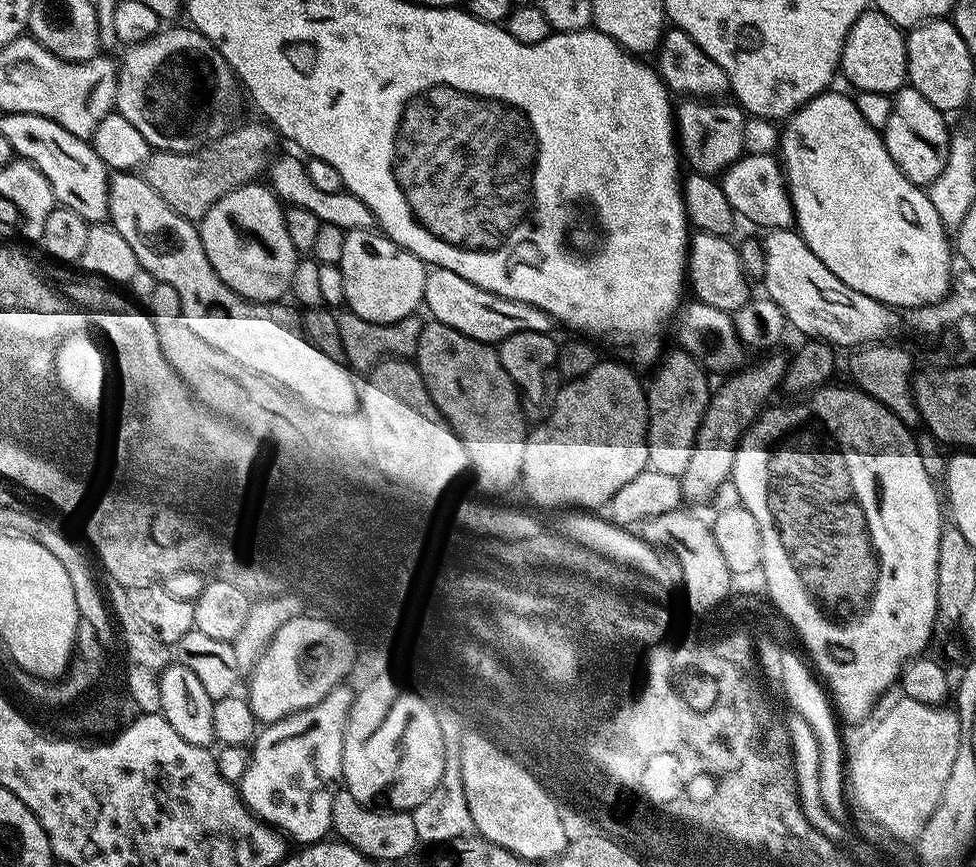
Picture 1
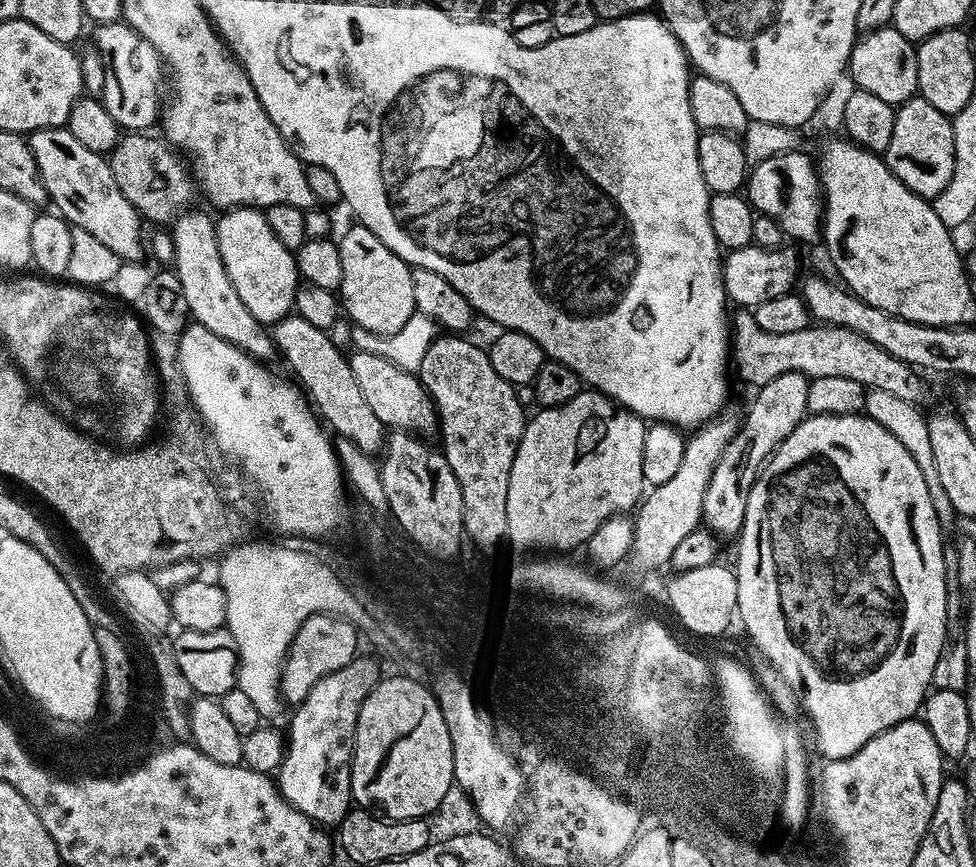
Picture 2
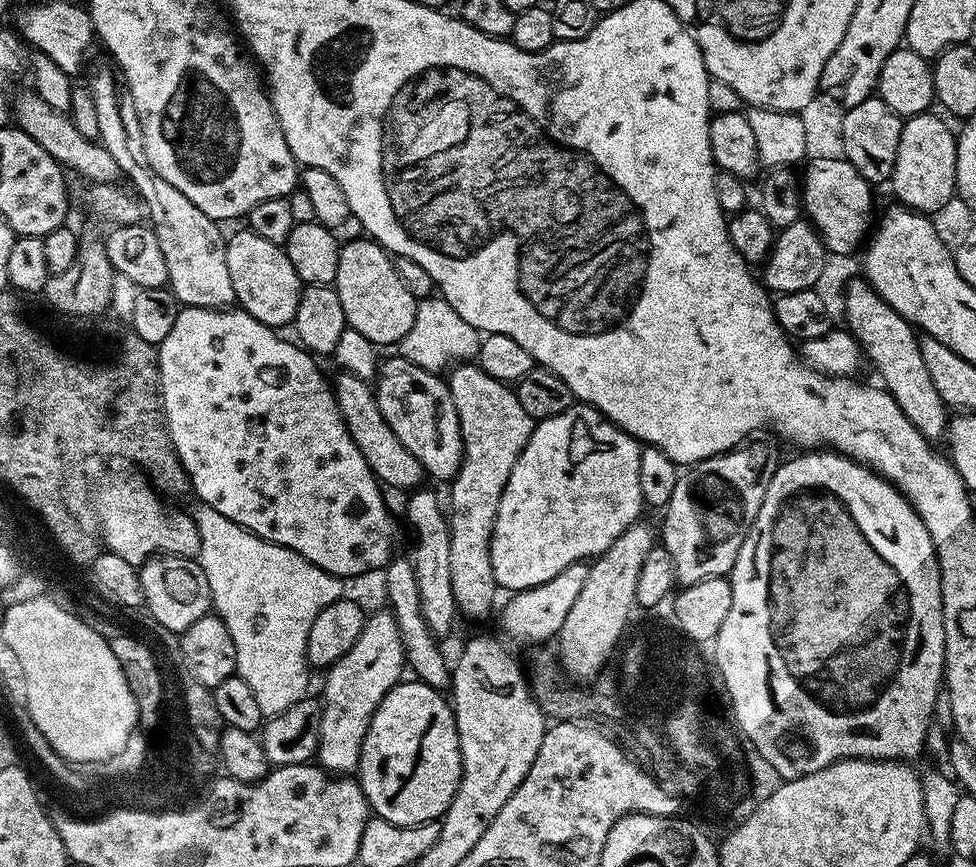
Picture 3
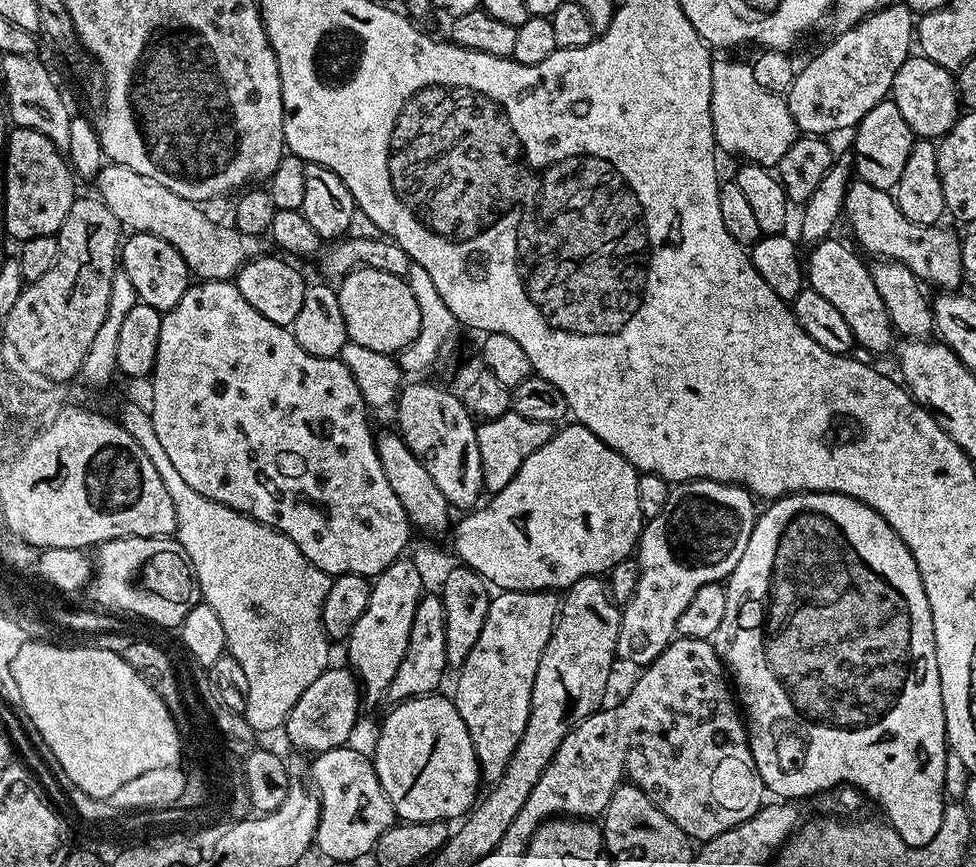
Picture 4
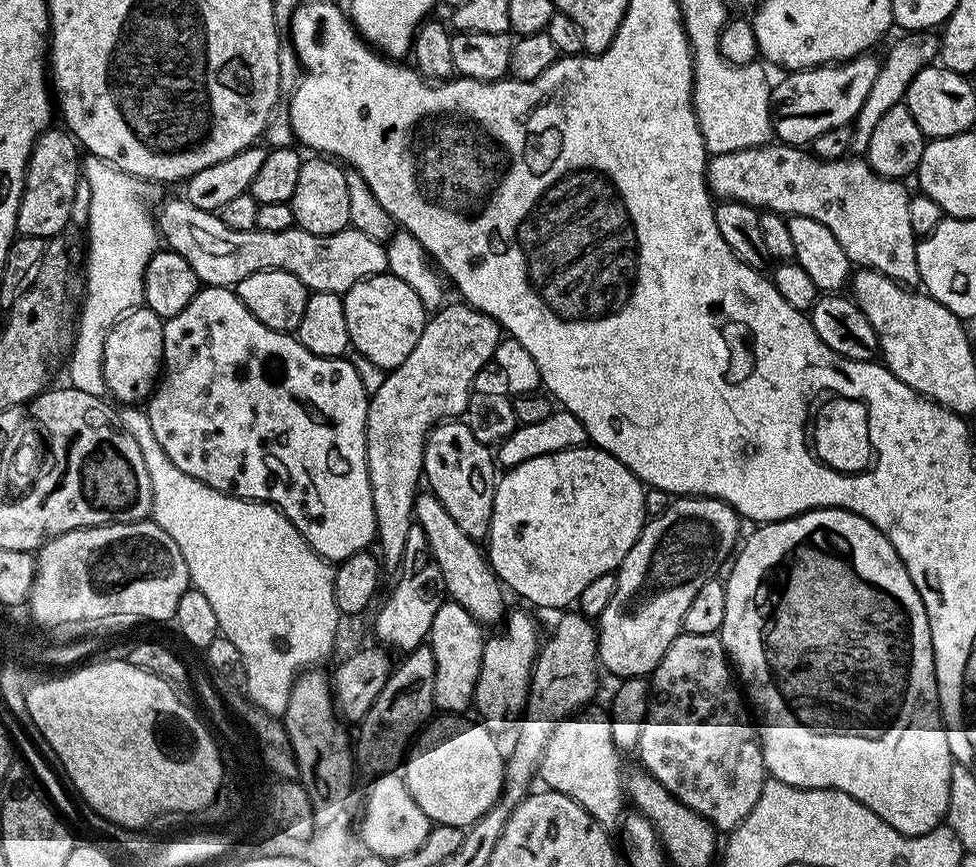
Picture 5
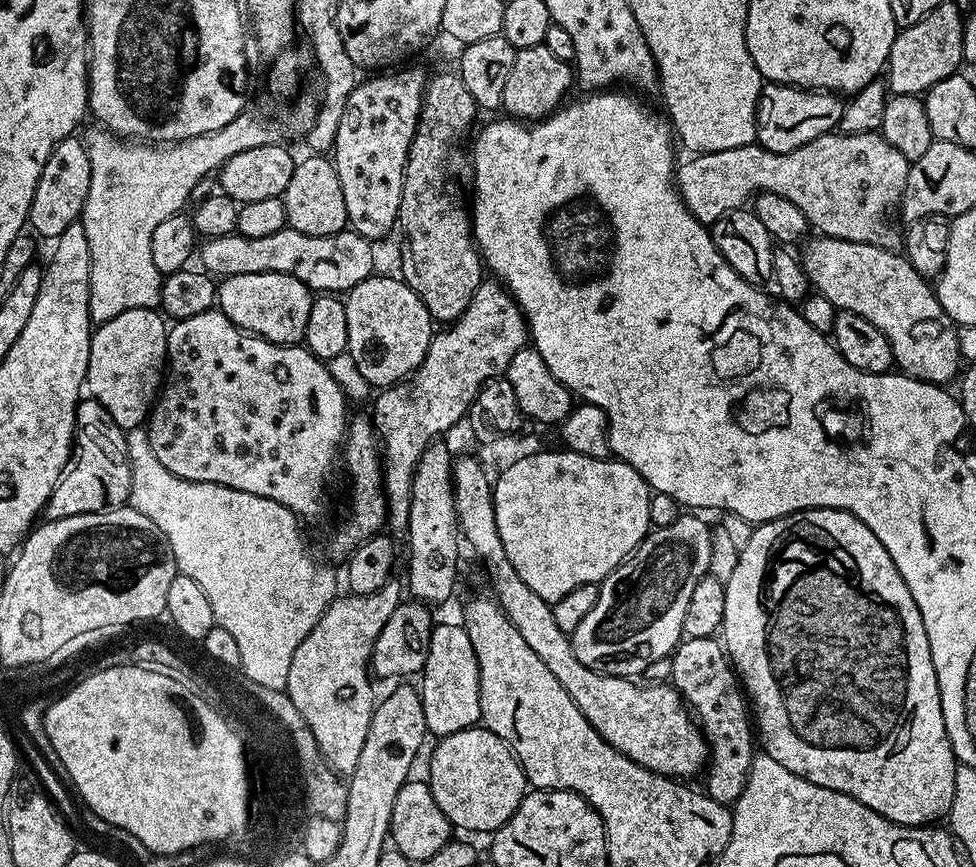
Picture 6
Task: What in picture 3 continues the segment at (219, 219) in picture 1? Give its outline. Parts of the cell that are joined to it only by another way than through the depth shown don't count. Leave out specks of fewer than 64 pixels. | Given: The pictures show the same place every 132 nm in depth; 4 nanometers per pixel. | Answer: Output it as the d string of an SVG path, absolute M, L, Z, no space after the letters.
M241 230L236 237L227 241L226 266L230 266L230 282L234 282L236 304L243 311L248 312L258 322L267 328L283 329L283 324L291 325L296 319L298 298L302 287L298 274L294 274L294 266L290 266L290 258L286 258L283 247L274 242L266 242L266 238L258 238L258 234Z

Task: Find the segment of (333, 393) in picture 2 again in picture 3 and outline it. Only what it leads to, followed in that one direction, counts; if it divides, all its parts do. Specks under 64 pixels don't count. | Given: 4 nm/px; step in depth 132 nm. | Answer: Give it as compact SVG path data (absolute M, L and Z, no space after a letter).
M341 371L340 377L334 380L336 405L346 422L346 430L350 430L350 438L354 438L354 446L362 450L362 458L370 466L370 470L376 475L381 485L392 488L408 488L416 490L426 480L426 473L418 458L406 450L401 439L391 430L386 418L382 416L376 401L376 393L373 385L361 377L356 377L350 372Z

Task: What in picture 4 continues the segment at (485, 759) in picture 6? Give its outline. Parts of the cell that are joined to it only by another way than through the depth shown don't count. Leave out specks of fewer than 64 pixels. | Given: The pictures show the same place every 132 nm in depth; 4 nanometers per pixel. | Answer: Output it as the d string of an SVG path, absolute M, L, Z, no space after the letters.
M440 695L413 696L392 706L376 736L376 752L371 753L372 765L376 768L378 782L382 782L382 790L386 790L386 798L390 798L397 817L410 824L435 820L456 822L467 817L477 803L476 791L482 785L470 730L466 730L466 722L462 722L462 714L458 714L455 703Z

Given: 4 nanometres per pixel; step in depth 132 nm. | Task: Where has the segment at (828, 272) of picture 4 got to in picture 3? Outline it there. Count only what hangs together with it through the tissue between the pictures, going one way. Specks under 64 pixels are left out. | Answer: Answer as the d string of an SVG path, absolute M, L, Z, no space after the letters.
M863 278L849 281L845 290L845 312L842 317L847 331L860 344L863 359L876 367L879 383L898 402L902 414L910 418L927 440L936 442L945 435L950 419L949 409L934 390L934 382L922 363L922 350L918 332L902 314L898 314Z

